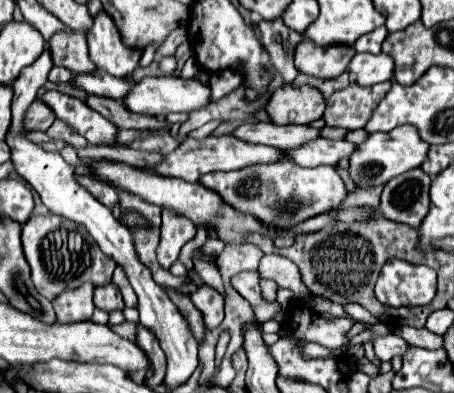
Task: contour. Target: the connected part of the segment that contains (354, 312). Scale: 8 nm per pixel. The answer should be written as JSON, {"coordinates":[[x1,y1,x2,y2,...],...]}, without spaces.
{"coordinates":[[347,304,345,310,347,310,355,320,361,320,361,322,365,322,365,324,371,324,371,326,373,326,373,324,379,324,379,322,381,322,381,320,377,320,375,316,371,316,365,308,361,308,359,304]]}

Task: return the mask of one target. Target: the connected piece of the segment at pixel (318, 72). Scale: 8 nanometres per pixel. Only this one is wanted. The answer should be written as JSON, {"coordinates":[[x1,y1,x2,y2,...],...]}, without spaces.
{"coordinates":[[305,40,305,44,297,48,295,64,303,74,311,74,317,78,337,78,347,70,353,56,355,56,353,46,323,48]]}

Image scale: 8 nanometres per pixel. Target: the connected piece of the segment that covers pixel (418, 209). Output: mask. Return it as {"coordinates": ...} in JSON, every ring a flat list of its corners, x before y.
{"coordinates":[[421,168,395,176,385,184,377,212,387,220,419,228,429,212,429,184,431,178]]}

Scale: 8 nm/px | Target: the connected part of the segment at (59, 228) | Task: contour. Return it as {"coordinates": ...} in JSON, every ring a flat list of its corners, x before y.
{"coordinates":[[33,214,21,230,23,254,27,264,31,266,31,278,41,296,47,300,57,298,65,290,75,290,85,282,93,286,105,286,111,282,115,262,113,258,105,256,99,244,89,236,89,232,63,216,57,214]]}

